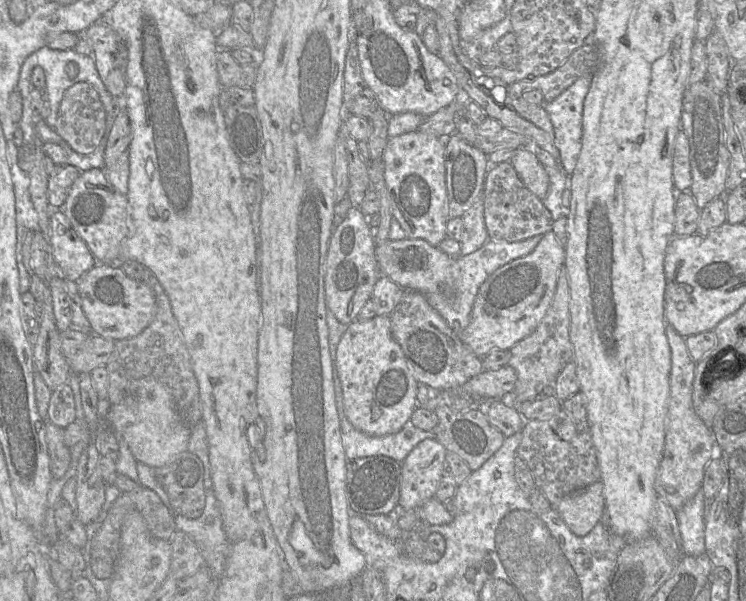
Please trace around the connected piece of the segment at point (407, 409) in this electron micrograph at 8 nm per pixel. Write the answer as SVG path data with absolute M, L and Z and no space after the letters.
M376 315L347 325L337 345L335 369L342 387L345 416L356 429L381 436L398 432L410 421L417 407L419 383L392 336L389 316Z

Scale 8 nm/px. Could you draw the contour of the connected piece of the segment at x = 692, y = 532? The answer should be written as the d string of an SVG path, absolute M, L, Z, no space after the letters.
M700 490L683 507L676 510L680 543L684 555L705 554L706 499Z

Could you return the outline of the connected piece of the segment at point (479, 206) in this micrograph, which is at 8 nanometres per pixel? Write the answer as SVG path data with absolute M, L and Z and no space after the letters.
M482 199L478 200L461 218L464 231L459 241L460 251L461 255L467 255L478 250L488 240L492 239L485 227Z

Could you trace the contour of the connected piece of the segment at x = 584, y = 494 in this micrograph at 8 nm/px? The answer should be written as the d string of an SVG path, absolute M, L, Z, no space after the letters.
M602 481L568 494L553 508L557 509L573 534L585 536L604 517Z

